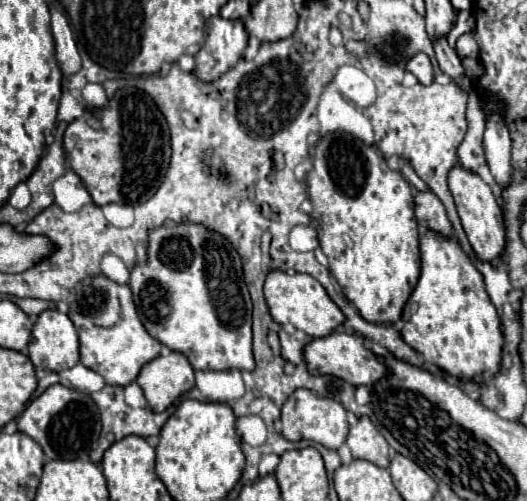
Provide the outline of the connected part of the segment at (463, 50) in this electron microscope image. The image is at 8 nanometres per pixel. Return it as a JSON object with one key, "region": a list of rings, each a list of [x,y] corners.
{"region":[[[471,32],[459,36],[459,40],[457,40],[457,54],[459,54],[461,58],[465,58],[465,56],[477,58],[479,48],[477,48],[477,42],[475,42],[475,38],[473,38]]]}

